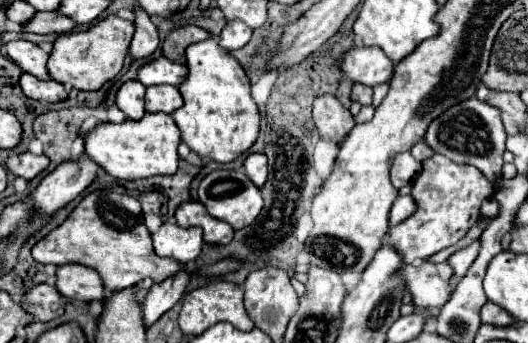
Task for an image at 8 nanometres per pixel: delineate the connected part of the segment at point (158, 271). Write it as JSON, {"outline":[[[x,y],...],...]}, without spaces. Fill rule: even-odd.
{"outline":[[[108,189],[84,195],[84,199],[72,209],[72,213],[62,221],[62,225],[58,225],[32,247],[32,255],[38,263],[80,263],[92,267],[100,273],[106,291],[132,287],[144,277],[162,281],[168,275],[174,275],[178,269],[186,269],[186,265],[174,259],[158,257],[154,253],[152,237],[144,225],[140,203],[134,197],[120,195]]]}

